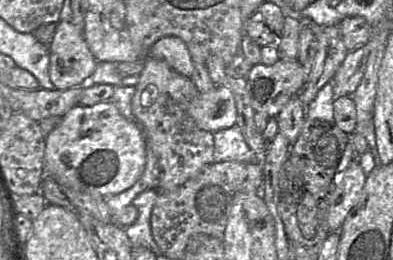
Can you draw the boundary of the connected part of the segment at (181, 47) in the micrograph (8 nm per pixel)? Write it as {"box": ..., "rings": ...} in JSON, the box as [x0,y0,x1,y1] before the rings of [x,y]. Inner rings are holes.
{"box":[146,36,194,77],"rings":[[[175,36],[163,37],[149,49],[146,57],[154,57],[165,61],[180,74],[191,77],[194,71],[194,61],[182,39]]]}

